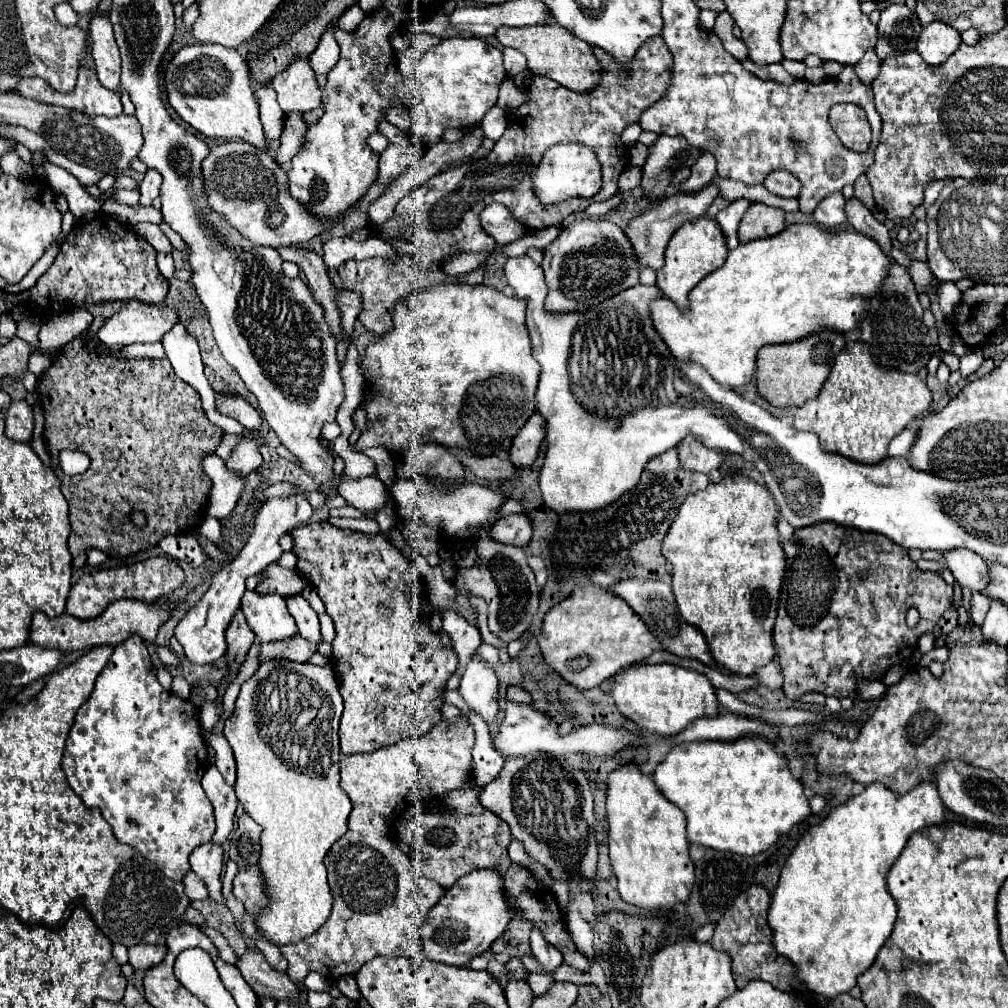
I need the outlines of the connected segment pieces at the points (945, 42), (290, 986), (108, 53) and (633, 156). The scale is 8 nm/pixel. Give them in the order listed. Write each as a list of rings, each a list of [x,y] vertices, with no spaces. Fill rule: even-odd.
[[[931,22],[921,30],[921,36],[917,40],[917,52],[927,64],[939,66],[943,64],[961,44],[961,36],[955,28],[949,24]]]
[[[247,948],[243,956],[237,958],[235,966],[255,990],[257,996],[271,996],[275,1000],[297,1000],[299,990],[287,976],[287,972],[279,972],[269,966],[265,956],[257,950]]]
[[[95,14],[89,24],[89,48],[95,58],[95,70],[99,82],[107,90],[119,90],[121,56],[113,38],[111,22],[105,14]]]
[[[637,142],[635,146],[629,148],[629,164],[633,164],[633,166],[643,166],[645,160],[647,160],[647,146],[643,146],[643,144]]]

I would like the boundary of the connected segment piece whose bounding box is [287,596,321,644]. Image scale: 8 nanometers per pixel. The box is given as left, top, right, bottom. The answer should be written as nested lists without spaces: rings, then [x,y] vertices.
[[[291,596],[287,598],[287,606],[291,616],[297,622],[299,634],[307,638],[307,642],[321,642],[321,632],[319,632],[319,618],[317,612],[307,604],[307,600],[303,596]]]

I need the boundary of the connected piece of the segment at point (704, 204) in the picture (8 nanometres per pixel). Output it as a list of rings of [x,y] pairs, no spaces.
[[[709,184],[707,188],[703,188],[701,192],[695,192],[695,194],[675,194],[671,198],[659,202],[655,208],[631,218],[625,226],[625,232],[627,232],[627,238],[631,240],[631,246],[635,248],[635,256],[639,256],[639,266],[641,268],[649,266],[653,270],[663,268],[663,254],[665,254],[669,238],[685,222],[693,222],[693,220],[701,218],[717,194],[719,194],[719,190],[715,188],[715,184]]]

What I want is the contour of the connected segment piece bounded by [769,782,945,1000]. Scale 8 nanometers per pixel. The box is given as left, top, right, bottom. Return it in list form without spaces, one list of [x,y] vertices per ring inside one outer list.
[[[873,782],[849,802],[833,808],[819,826],[813,826],[799,840],[773,894],[769,924],[773,930],[775,950],[793,962],[797,978],[811,992],[833,1000],[835,996],[849,992],[857,984],[857,976],[873,964],[897,918],[897,904],[887,892],[885,876],[905,848],[909,836],[921,828],[941,824],[945,820],[943,814],[945,806],[937,794],[937,786],[931,782],[923,782],[903,796],[891,792],[879,782]]]

